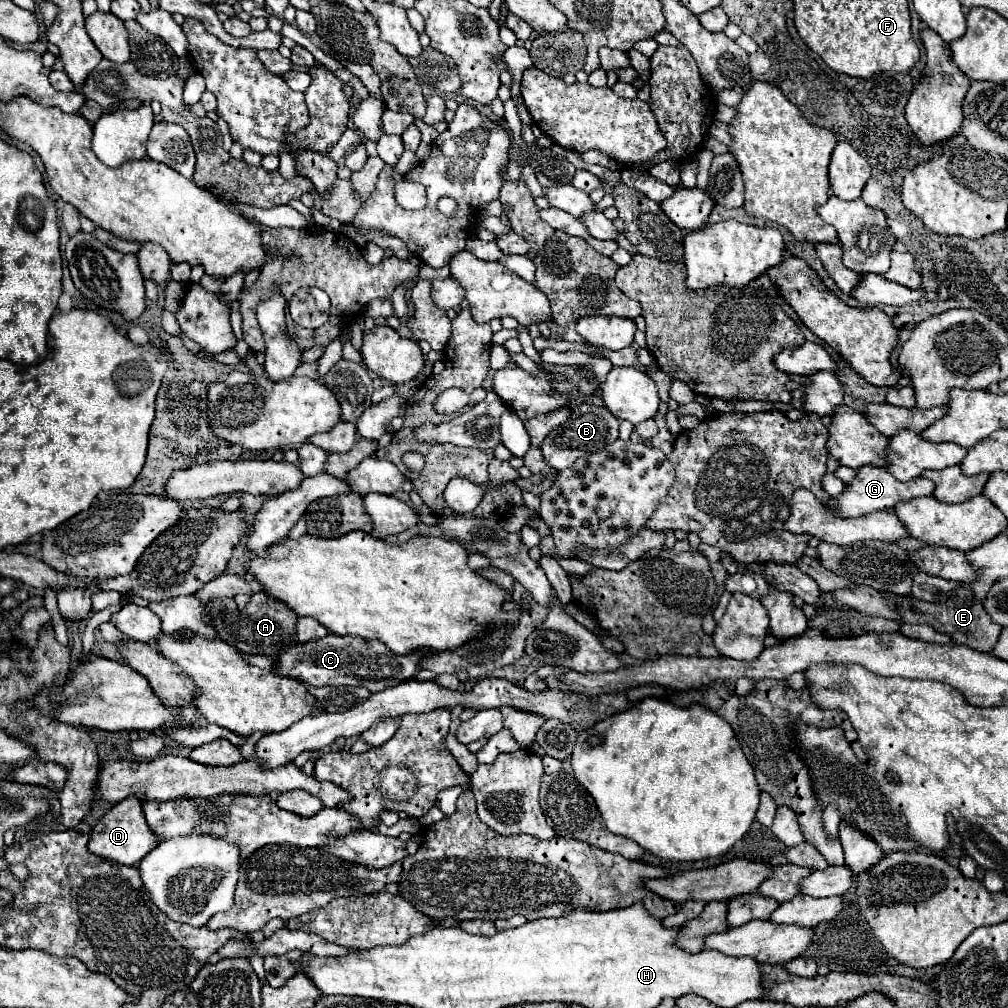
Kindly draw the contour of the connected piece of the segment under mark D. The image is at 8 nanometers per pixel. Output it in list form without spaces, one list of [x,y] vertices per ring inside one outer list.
[[[127,799],[121,801],[117,805],[113,805],[95,825],[91,831],[91,839],[89,839],[89,851],[105,857],[109,861],[121,863],[121,865],[131,865],[137,867],[139,861],[157,847],[157,837],[155,833],[151,833],[145,817],[143,817],[143,809],[141,809],[141,801],[139,799]]]

